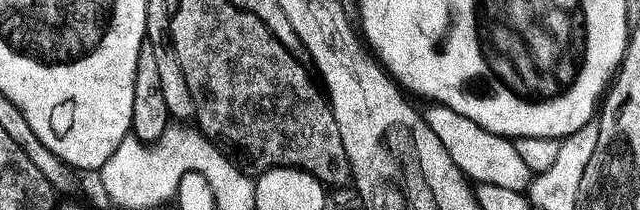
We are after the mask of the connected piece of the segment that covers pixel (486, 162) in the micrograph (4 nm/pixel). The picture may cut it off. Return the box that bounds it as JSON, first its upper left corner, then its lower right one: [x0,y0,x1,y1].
[425,104,533,194]

